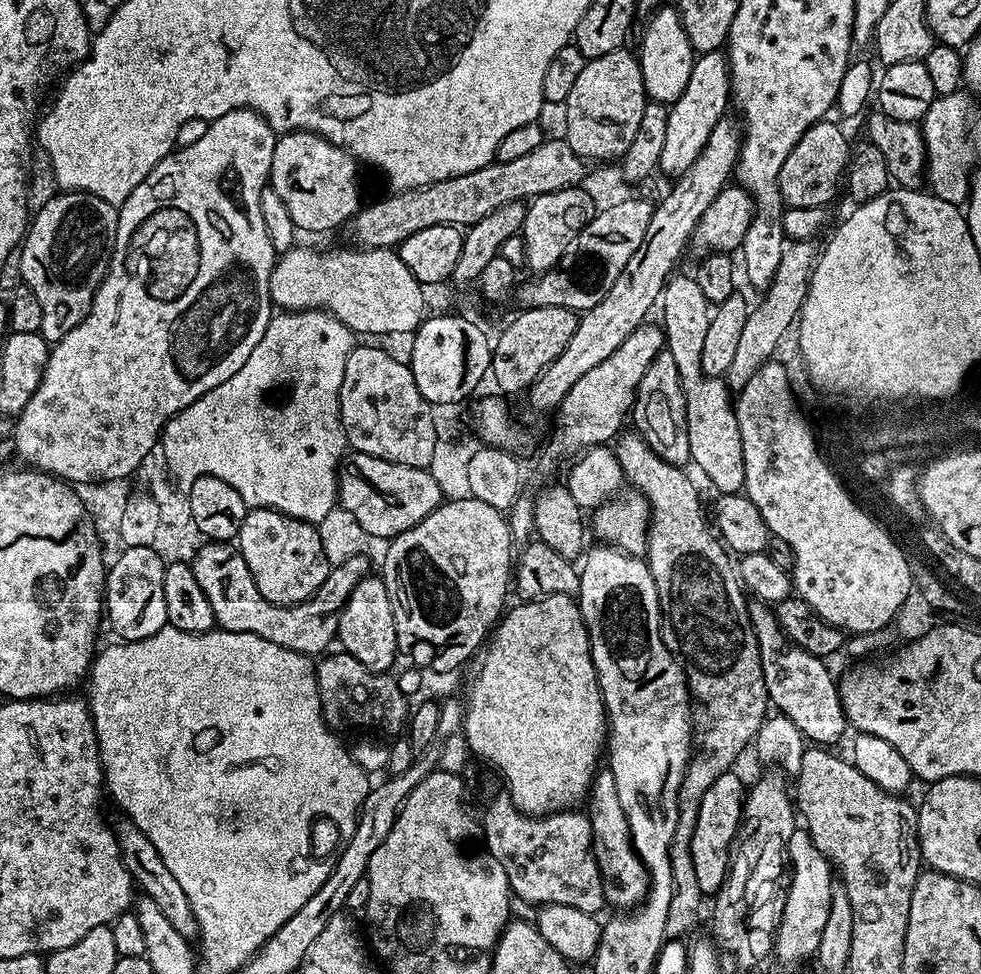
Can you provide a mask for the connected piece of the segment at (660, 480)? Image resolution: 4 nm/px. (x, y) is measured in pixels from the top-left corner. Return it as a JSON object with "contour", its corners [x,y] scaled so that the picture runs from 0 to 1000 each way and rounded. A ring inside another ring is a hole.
{"contour":[[[640,443],[627,453],[626,463],[636,484],[637,494],[647,499],[661,512],[663,537],[659,578],[671,606],[675,659],[696,682],[701,708],[712,728],[707,735],[707,767],[691,815],[691,848],[687,852],[687,864],[683,869],[687,918],[683,922],[683,938],[679,938],[679,962],[687,963],[703,956],[714,945],[716,917],[712,910],[712,897],[707,893],[707,881],[703,877],[703,864],[707,848],[712,844],[716,819],[720,811],[724,811],[728,799],[747,792],[746,783],[757,774],[758,767],[761,769],[770,761],[774,747],[784,734],[785,720],[781,700],[777,696],[773,655],[769,655],[769,647],[765,643],[764,617],[760,615],[759,605],[748,582],[747,572],[740,566],[723,535],[722,538],[718,535],[718,524],[714,520],[716,509],[707,501],[706,490],[697,486],[698,482],[694,477],[671,470],[671,466],[667,466],[667,462],[659,458],[656,451],[647,443]]]}

